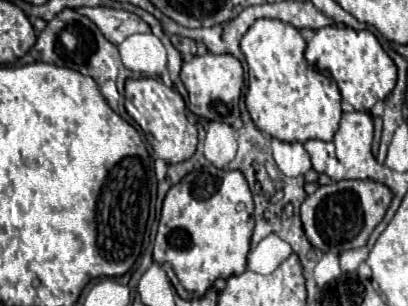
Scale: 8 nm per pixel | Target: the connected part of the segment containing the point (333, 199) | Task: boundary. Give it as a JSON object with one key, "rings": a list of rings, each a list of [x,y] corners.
{"rings":[[[336,181],[330,185],[318,187],[312,195],[304,199],[300,205],[300,221],[304,227],[304,233],[308,235],[308,241],[312,247],[326,251],[348,251],[356,247],[364,247],[374,227],[384,219],[384,213],[392,201],[392,193],[386,185],[376,181]]]}

